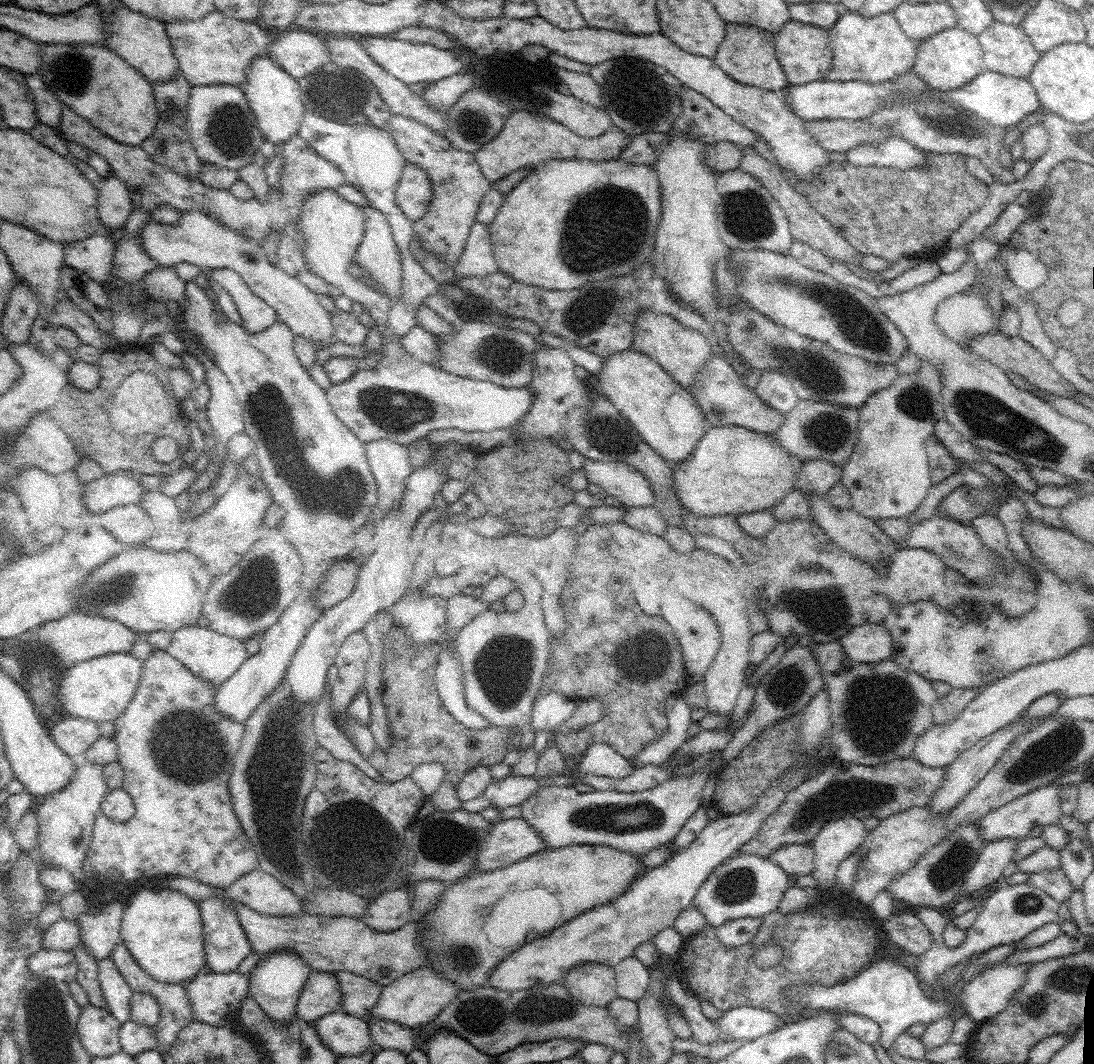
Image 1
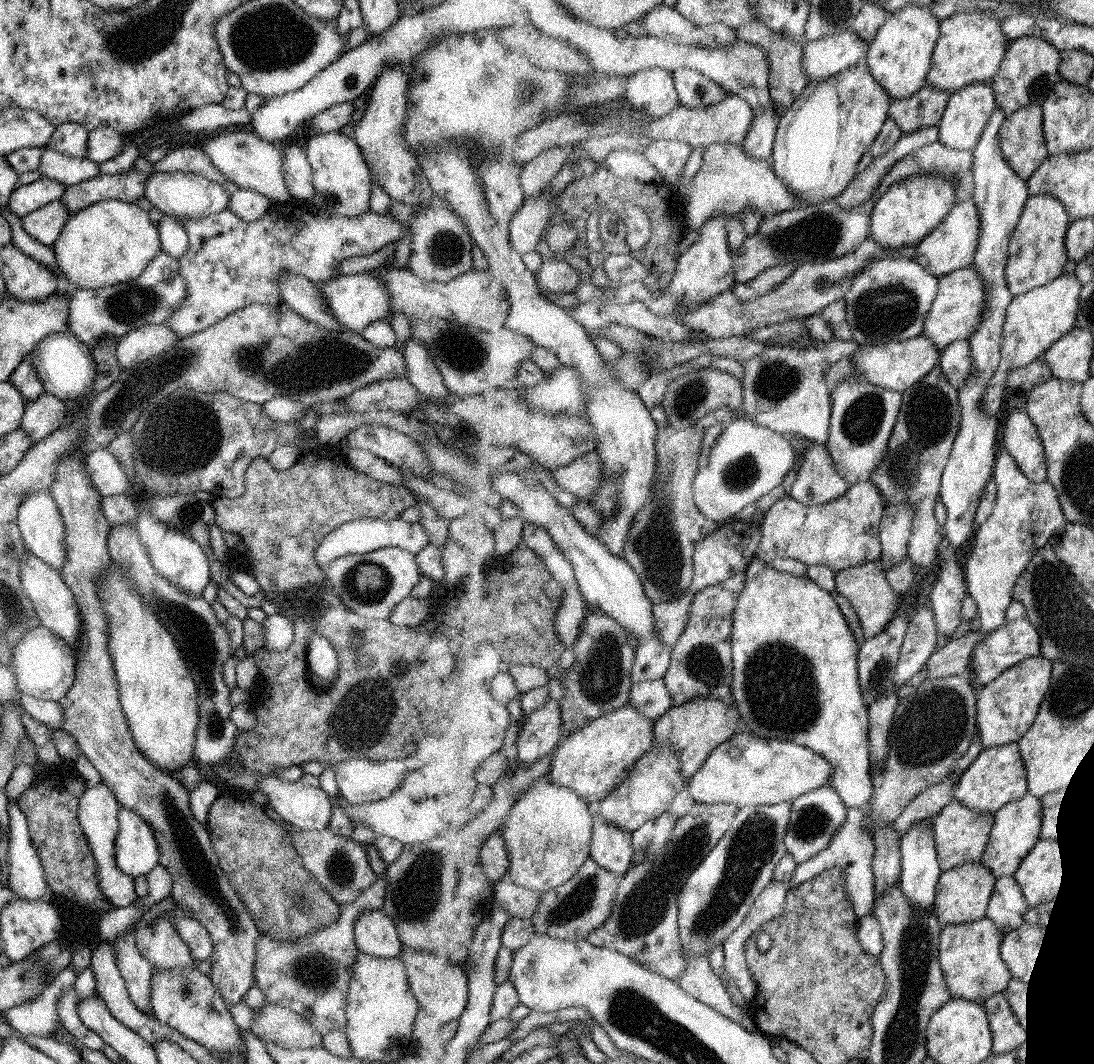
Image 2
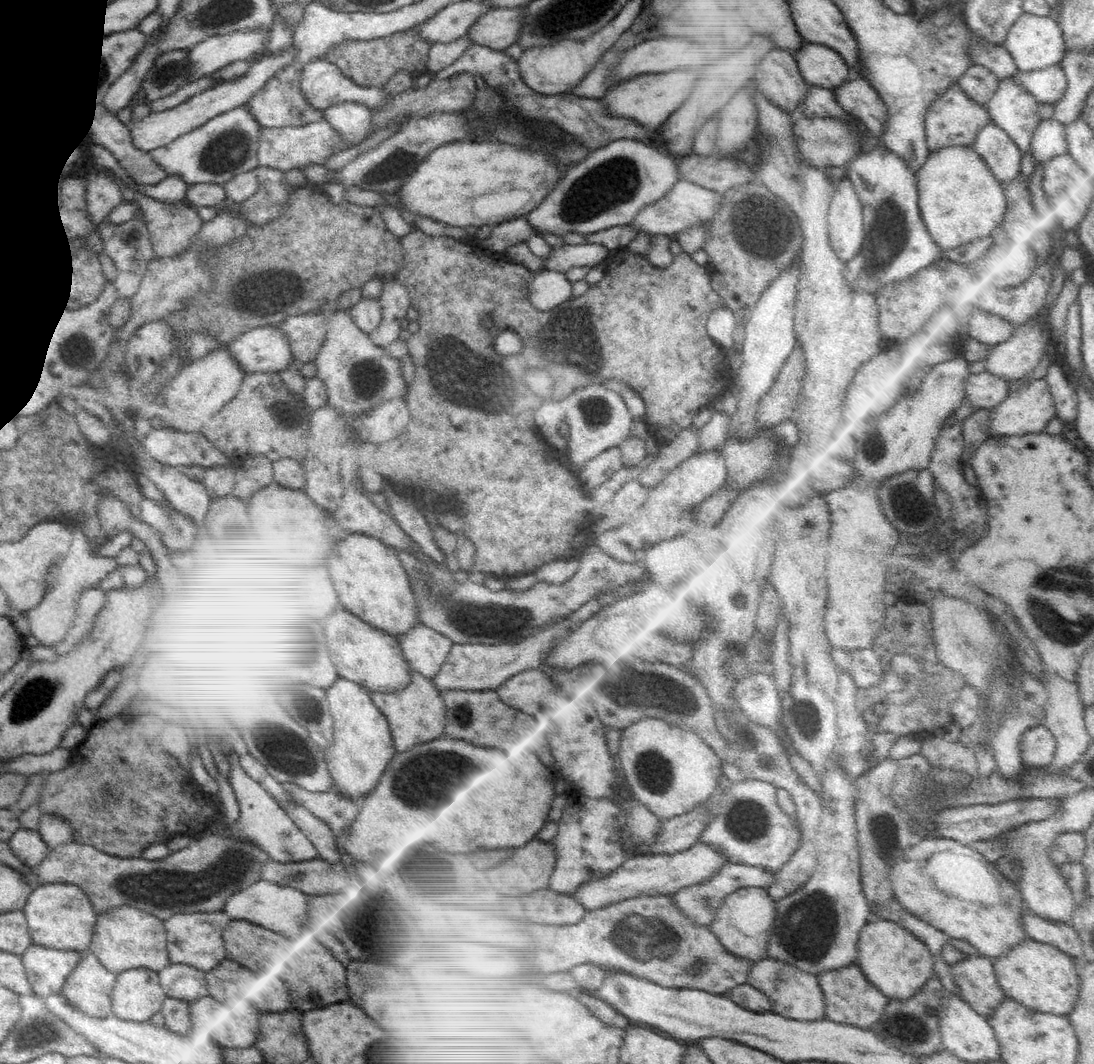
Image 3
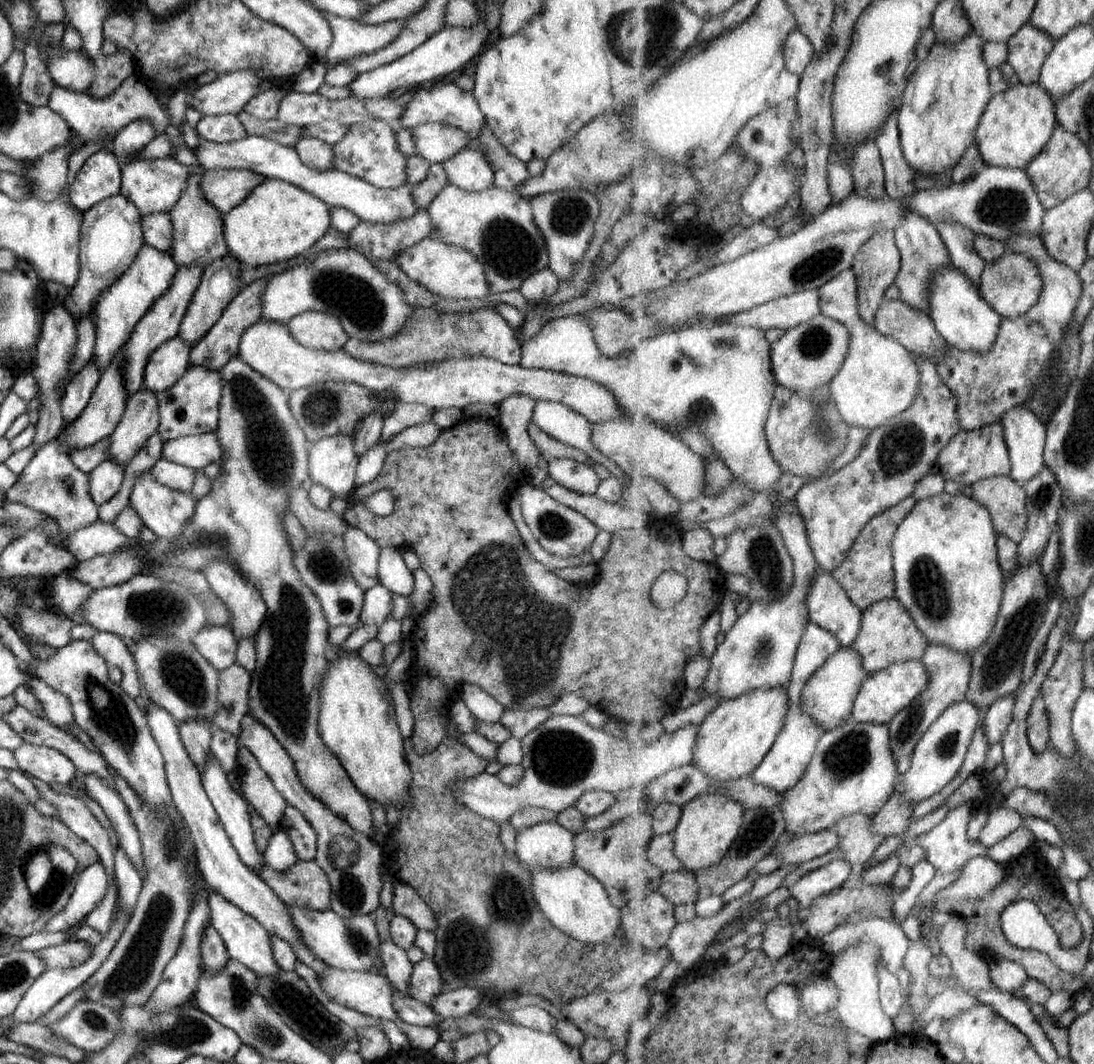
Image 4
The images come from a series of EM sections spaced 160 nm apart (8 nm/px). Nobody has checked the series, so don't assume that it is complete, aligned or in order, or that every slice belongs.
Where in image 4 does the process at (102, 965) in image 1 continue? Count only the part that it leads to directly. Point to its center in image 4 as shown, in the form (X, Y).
(154, 186)

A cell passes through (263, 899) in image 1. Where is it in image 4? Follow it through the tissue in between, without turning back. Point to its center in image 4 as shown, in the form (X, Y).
(315, 330)

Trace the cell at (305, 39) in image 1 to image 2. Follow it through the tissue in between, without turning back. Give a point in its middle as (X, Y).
(957, 363)

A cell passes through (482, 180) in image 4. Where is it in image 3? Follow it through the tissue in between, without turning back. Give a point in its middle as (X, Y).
(984, 390)

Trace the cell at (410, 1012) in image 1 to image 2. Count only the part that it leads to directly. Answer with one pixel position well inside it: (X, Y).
(39, 520)

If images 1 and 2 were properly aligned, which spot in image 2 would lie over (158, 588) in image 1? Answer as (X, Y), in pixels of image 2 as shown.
(438, 240)

